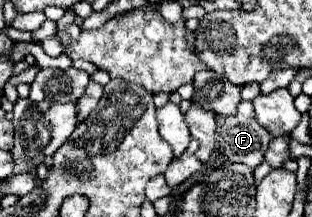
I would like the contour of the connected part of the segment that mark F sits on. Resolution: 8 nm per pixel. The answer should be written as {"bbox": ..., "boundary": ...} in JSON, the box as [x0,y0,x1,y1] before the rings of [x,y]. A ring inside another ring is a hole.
{"bbox":[218,100,272,168],"boundary":[[[242,100],[238,104],[238,114],[228,116],[218,130],[218,142],[224,156],[230,162],[242,162],[256,168],[264,162],[272,136],[256,122],[252,102]]]}

